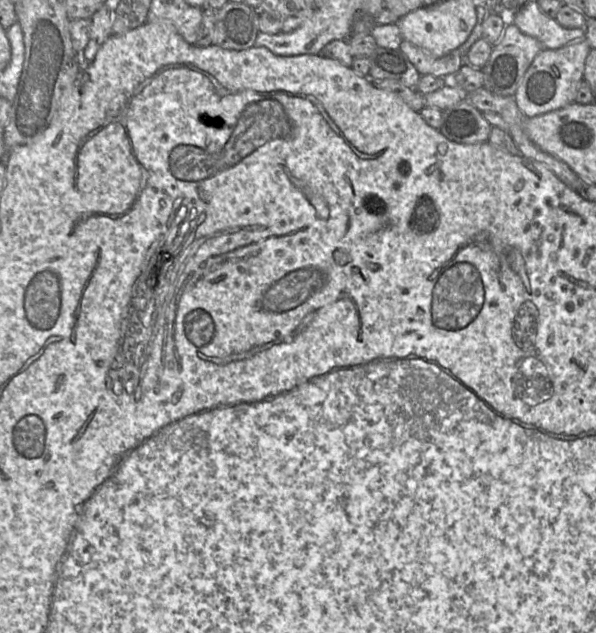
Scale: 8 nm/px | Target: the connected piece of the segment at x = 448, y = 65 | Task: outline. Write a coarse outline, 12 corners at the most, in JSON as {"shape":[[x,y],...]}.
{"shape":[[403,40],[399,50],[421,75],[451,78],[465,64],[459,48],[435,56]]}

